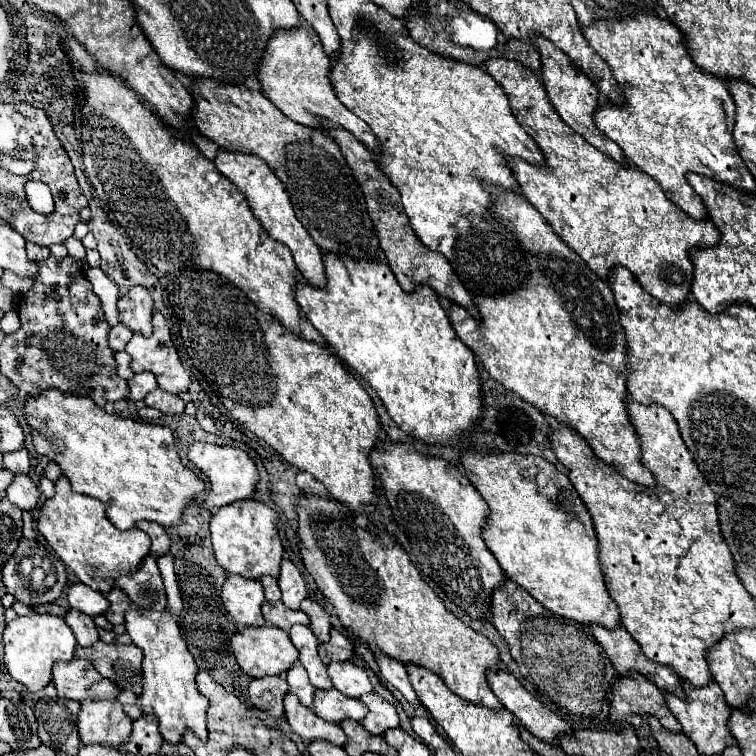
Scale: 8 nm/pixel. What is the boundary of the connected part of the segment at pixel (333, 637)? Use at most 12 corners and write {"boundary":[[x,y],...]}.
{"boundary":[[332,628],[328,644],[318,652],[324,664],[348,660],[352,644],[340,630]]}

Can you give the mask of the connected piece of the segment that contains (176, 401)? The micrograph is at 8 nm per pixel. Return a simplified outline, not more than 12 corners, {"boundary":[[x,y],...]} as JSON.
{"boundary":[[160,388],[144,398],[164,414],[182,414],[184,400]]}

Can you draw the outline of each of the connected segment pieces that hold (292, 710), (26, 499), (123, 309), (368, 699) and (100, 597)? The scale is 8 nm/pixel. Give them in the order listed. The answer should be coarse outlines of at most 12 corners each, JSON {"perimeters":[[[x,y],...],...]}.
{"perimeters":[[[292,692],[284,696],[290,728],[304,740],[324,738],[338,746],[346,734],[304,708]],[[14,474],[6,488],[8,500],[32,510],[40,500],[28,474]],[[144,286],[118,300],[122,324],[150,336],[154,302]],[[368,692],[360,700],[368,706],[362,726],[384,734],[398,726],[398,712],[380,694]],[[82,582],[66,590],[72,608],[94,618],[110,606],[102,592]]]}

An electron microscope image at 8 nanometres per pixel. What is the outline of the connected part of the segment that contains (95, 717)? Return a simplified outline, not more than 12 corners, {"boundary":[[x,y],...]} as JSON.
{"boundary":[[118,698],[82,700],[82,744],[120,748],[132,718]]}

